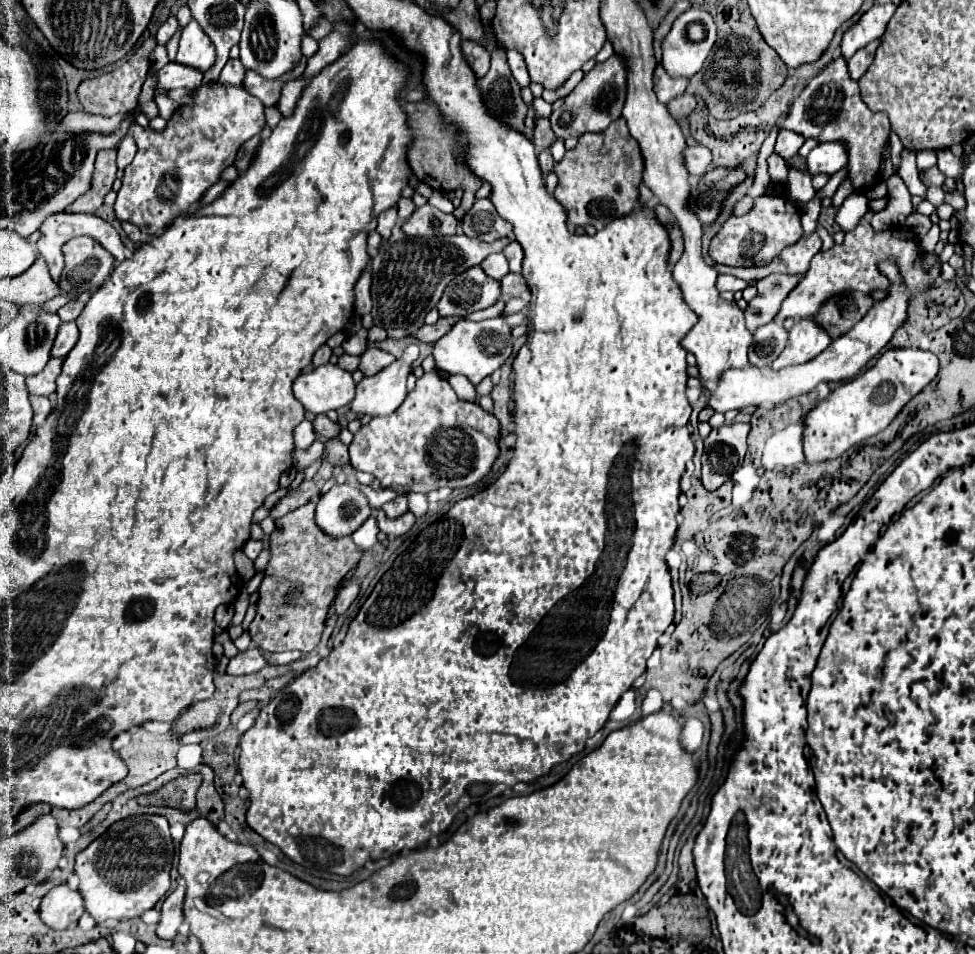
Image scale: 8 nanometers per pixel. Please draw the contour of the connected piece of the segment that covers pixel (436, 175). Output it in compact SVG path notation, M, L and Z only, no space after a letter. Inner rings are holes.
M422 100L422 102L402 102L402 110L406 112L406 124L412 130L412 140L408 144L408 164L414 172L414 176L428 184L434 190L440 192L454 192L458 188L464 190L462 196L462 214L470 210L470 206L474 204L474 192L480 186L480 180L462 164L456 164L456 156L454 152L458 150L456 144L456 130L454 128L444 128L442 120L438 116L438 110L432 102Z

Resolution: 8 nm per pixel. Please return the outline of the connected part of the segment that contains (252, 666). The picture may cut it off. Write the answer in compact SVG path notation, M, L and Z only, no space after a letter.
M250 646L246 652L238 652L230 664L228 664L228 674L232 676L244 676L244 674L252 674L256 670L262 670L266 666L266 658L262 656L262 652L256 646Z

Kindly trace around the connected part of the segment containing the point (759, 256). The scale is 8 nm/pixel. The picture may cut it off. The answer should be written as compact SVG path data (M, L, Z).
M784 192L776 196L760 196L756 198L752 212L746 216L732 216L720 228L710 244L710 258L724 266L764 266L772 262L780 250L794 244L802 236L800 214L802 210L792 200L788 200Z

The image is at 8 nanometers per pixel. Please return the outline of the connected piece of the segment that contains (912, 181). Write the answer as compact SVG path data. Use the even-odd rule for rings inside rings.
M903 150L898 174L900 174L900 178L906 182L906 188L910 190L912 196L920 196L922 200L926 200L926 186L924 186L924 182L920 180L915 151Z

